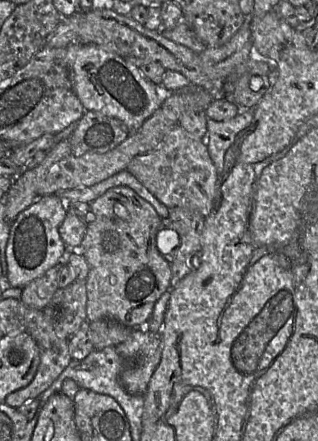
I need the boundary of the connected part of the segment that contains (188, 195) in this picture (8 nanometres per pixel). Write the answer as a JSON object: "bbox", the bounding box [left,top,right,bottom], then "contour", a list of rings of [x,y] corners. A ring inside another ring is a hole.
{"bbox":[126,124,220,217],"contour":[[[180,124],[167,133],[155,149],[135,156],[126,170],[167,208],[186,208],[207,217],[218,205],[220,175],[210,157],[206,141],[194,138]]]}

